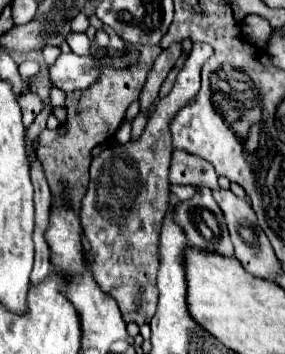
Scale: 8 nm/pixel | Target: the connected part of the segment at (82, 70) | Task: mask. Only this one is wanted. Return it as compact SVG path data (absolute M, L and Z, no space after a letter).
M74 52L60 54L56 64L48 70L50 82L64 92L82 90L96 78L96 66L92 56L78 56Z

